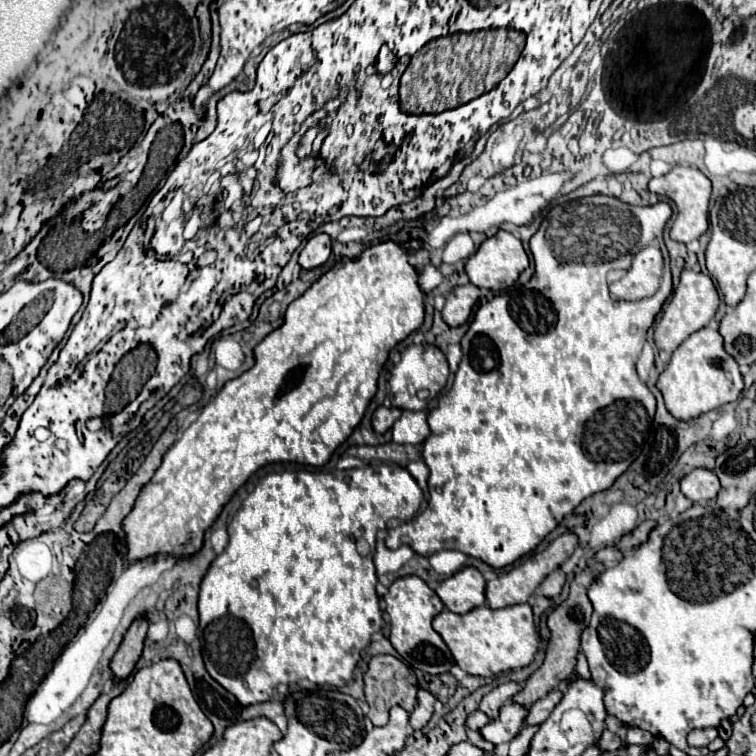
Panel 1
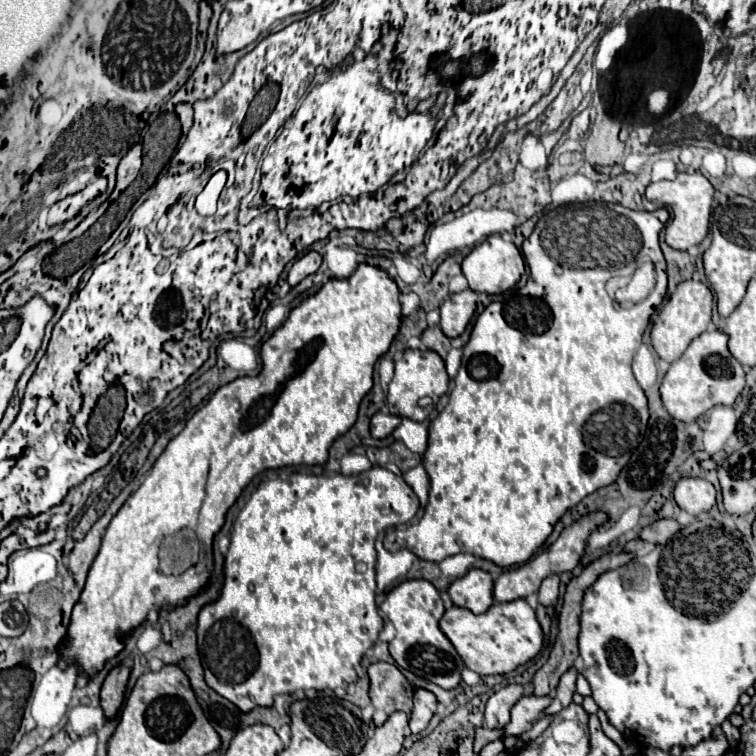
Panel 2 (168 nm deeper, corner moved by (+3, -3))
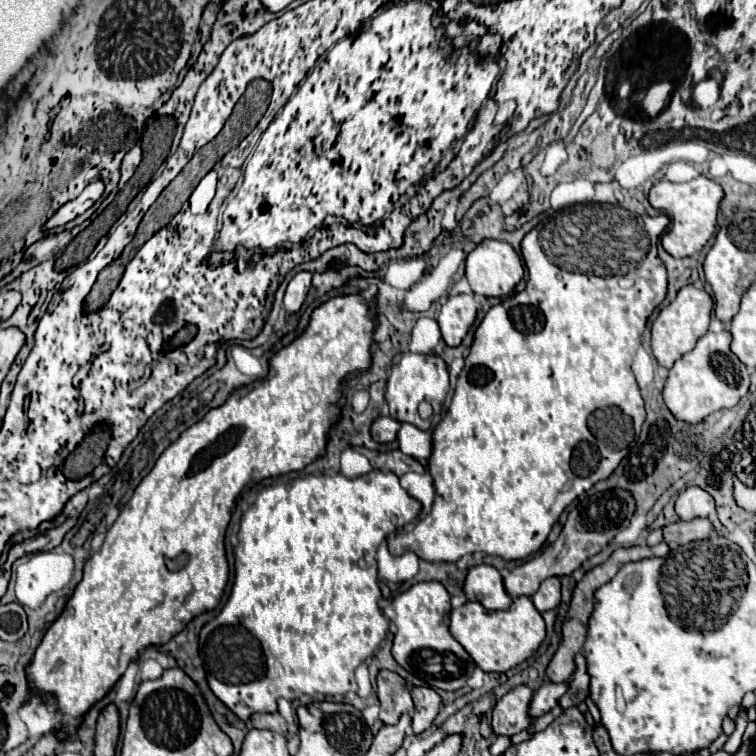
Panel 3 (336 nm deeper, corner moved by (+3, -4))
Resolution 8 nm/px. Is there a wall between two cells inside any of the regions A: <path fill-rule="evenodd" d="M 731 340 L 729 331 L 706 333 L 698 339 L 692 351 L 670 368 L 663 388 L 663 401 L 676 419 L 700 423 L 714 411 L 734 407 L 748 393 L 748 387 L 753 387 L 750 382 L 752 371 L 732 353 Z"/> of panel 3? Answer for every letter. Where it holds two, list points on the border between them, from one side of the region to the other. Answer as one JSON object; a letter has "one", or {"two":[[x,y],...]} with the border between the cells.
{"A":"one"}

